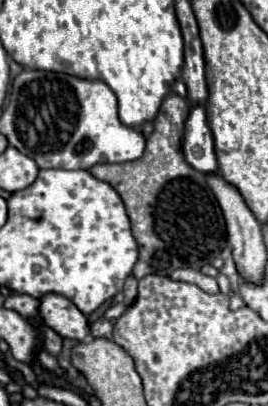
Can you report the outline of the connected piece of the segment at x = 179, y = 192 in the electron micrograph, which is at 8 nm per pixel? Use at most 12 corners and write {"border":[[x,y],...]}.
{"border":[[170,93],[140,159],[90,169],[126,205],[132,271],[166,277],[220,257],[226,225],[182,155]]}

